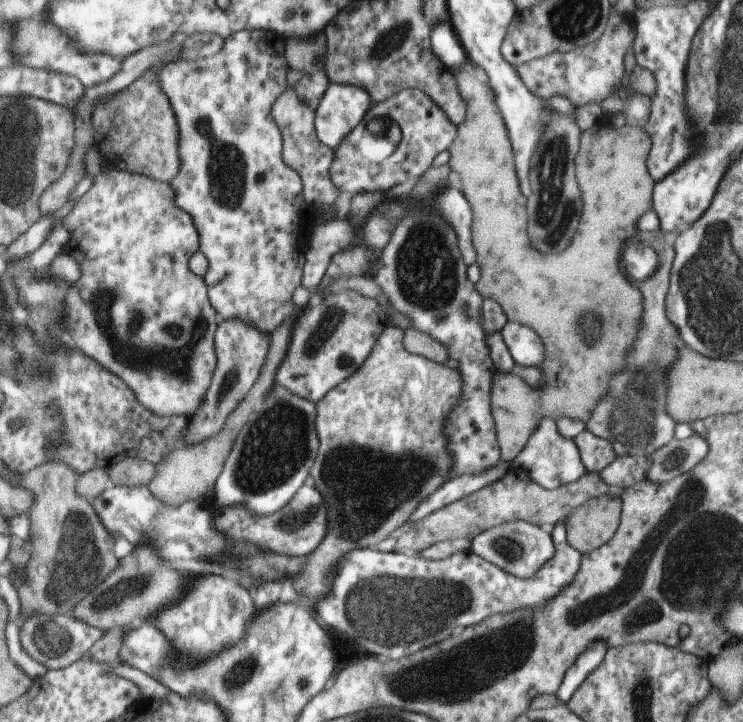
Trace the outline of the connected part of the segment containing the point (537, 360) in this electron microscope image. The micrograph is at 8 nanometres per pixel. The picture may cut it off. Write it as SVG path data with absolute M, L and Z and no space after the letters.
M508 321L501 334L514 363L532 367L543 364L544 343L536 331L522 323Z

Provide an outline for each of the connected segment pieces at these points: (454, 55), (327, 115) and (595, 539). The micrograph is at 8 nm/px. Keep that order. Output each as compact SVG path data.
M450 20L436 21L430 28L433 35L431 46L434 48L434 54L451 72L462 67L468 57L459 42L459 37L451 26Z
M330 83L315 111L319 142L332 151L366 119L370 94L362 87Z
M618 496L593 497L566 520L567 542L583 553L591 552L609 542L621 522L623 503Z

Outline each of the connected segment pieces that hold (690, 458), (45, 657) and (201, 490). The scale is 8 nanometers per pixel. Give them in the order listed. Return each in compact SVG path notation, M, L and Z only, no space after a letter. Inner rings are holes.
M694 433L685 440L674 438L662 449L646 455L652 461L652 466L646 472L645 479L654 483L672 481L690 473L690 470L706 458L708 452L709 444L700 435Z
M73 613L34 616L23 619L23 648L32 658L48 667L48 670L65 670L80 661L106 632L99 627L78 619Z
M298 311L288 318L282 328L271 334L271 353L268 354L267 365L264 366L263 374L260 374L260 381L256 390L252 390L246 397L244 405L236 408L228 418L222 432L209 437L206 441L201 441L198 445L185 445L182 442L176 444L175 448L161 461L155 465L155 478L148 484L147 488L154 498L166 506L177 508L187 501L205 502L213 492L215 483L220 474L223 473L224 466L231 451L234 449L235 438L239 431L247 424L257 408L262 405L264 397L271 392L275 383L278 368L286 357L290 342L293 338L293 326L298 318Z

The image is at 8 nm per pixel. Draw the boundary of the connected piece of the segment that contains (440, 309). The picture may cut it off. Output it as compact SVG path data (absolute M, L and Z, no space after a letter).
M433 165L428 171L424 172L423 176L418 178L418 182L414 184L414 188L412 188L411 194L411 209L407 210L407 217L404 217L399 224L394 226L394 232L392 232L392 238L384 248L382 252L381 262L382 265L379 266L378 272L375 274L375 282L379 284L379 286L383 290L384 296L386 296L387 300L394 306L395 310L398 310L400 313L404 315L408 315L411 319L411 326L426 335L429 335L432 339L438 340L449 353L449 358L458 360L459 372L460 375L463 376L463 397L461 398L461 402L459 405L455 407L449 414L447 418L447 422L445 423L444 433L448 436L449 446L451 447L451 454L453 455L453 468L449 473L448 480L452 480L455 477L461 475L474 475L483 473L487 469L491 469L492 467L496 467L500 460L502 460L502 452L499 450L499 440L498 440L498 428L495 426L495 418L494 413L491 407L491 390L492 384L494 382L494 375L496 374L497 368L495 367L494 360L491 358L490 350L486 344L486 333L483 328L482 323L482 314L481 307L483 306L483 296L479 294L478 288L475 287L475 284L468 279L467 276L467 264L464 263L462 259L459 247L458 247L458 238L457 233L452 225L449 225L445 218L441 216L438 211L435 211L431 206L430 202L435 200L437 195L440 195L448 186L449 186L449 173L451 169L448 165Z

